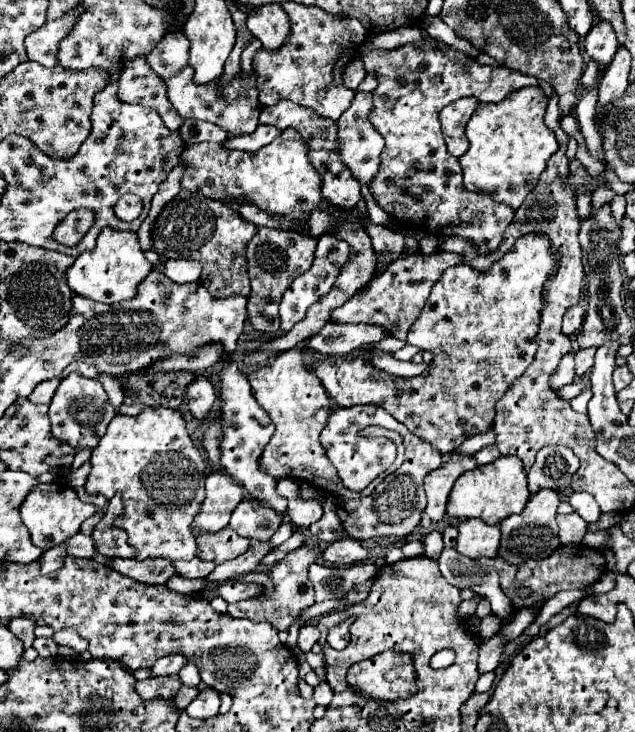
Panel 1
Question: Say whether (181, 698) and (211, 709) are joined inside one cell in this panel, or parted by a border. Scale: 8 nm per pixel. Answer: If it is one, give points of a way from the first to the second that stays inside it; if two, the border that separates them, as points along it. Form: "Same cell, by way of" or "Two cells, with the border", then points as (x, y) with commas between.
Two cells, with the border (185, 710), (194, 701), (194, 698), (196, 698), (196, 696), (199, 694), (200, 688)

